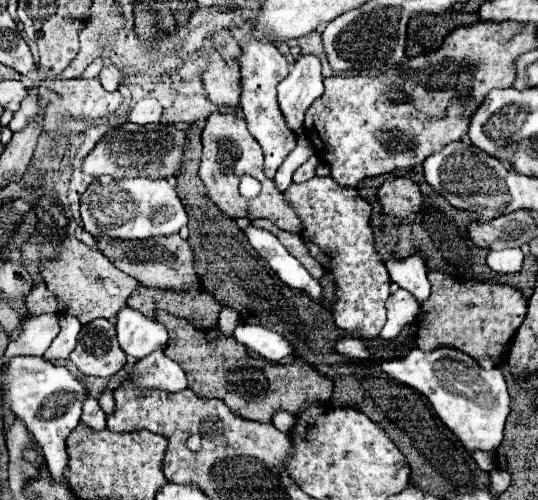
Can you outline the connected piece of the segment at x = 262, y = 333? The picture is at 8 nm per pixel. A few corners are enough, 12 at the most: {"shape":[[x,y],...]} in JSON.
{"shape":[[237,325],[235,339],[271,363],[293,353],[289,341],[261,325]]}

